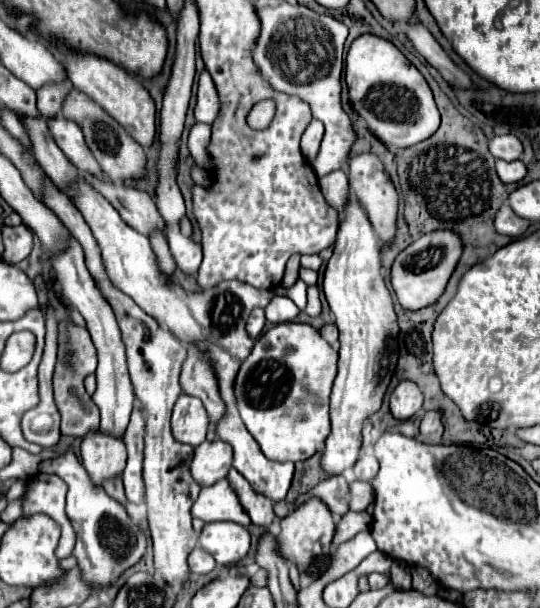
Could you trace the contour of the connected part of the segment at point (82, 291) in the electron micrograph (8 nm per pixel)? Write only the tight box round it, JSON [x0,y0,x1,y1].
[50,237,134,437]

